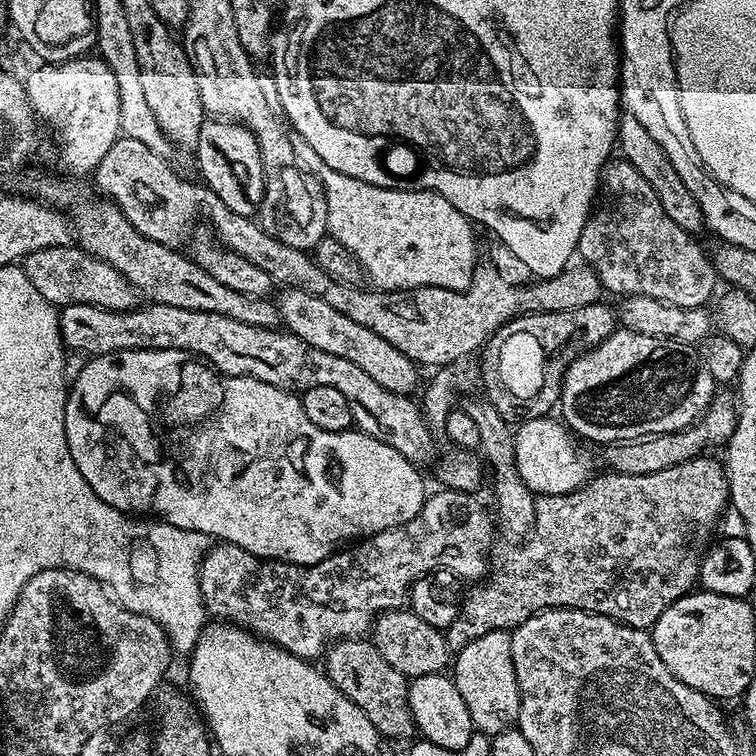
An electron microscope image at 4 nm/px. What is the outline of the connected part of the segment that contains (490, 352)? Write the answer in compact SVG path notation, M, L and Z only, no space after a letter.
M607 302L571 308L561 312L530 312L508 320L484 343L478 359L478 380L484 383L483 395L497 408L498 414L511 426L525 424L539 416L549 415L560 398L560 381L568 368L583 352L596 348L618 327L618 312Z

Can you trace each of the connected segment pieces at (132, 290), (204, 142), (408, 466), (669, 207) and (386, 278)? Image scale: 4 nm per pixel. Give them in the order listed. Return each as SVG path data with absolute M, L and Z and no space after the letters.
M56 246L38 250L24 257L22 267L26 278L34 282L34 290L46 298L46 302L65 304L89 304L115 312L128 312L141 303L140 291L125 276L105 260L91 256L79 246Z
M205 119L202 130L198 130L194 155L204 175L203 183L218 194L234 214L255 217L259 213L264 203L264 167L254 134L226 120Z
M122 350L121 352L111 352L110 354L91 357L85 363L84 369L78 374L78 378L71 381L68 389L66 410L64 411L64 425L66 426L66 442L70 446L70 458L74 458L74 466L78 466L78 470L82 470L82 478L86 478L86 482L90 482L90 490L94 490L94 494L98 494L98 498L102 498L102 502L106 502L110 506L114 506L118 510L129 514L143 514L148 518L159 518L164 523L173 524L182 530L198 530L202 534L211 536L213 541L242 546L242 550L246 550L255 556L261 556L263 560L283 560L286 564L298 564L301 566L317 564L328 556L333 556L335 552L349 547L353 542L359 542L374 534L378 534L382 530L390 530L394 526L410 522L410 518L414 518L414 514L418 514L418 510L422 510L426 499L424 480L420 477L421 469L408 461L406 457L403 457L394 446L379 441L378 438L370 437L359 430L349 430L347 432L318 430L318 426L314 426L314 422L310 422L310 418L306 418L306 410L302 410L302 402L299 395L284 392L281 388L275 388L266 382L258 382L249 376L226 376L222 372L217 372L211 364L193 356L191 352L179 352L178 350Z
M631 114L621 115L618 152L623 159L630 162L630 166L634 166L634 170L638 170L638 174L642 174L642 178L646 178L646 182L650 182L654 194L658 194L658 202L662 202L662 210L666 210L666 214L670 214L671 220L678 222L682 230L693 234L705 231L704 215L698 202L694 202L694 194L690 194L690 189L686 187L686 182L682 182L678 170L670 166L666 158L666 150L662 150L662 146L654 142L646 126L642 126L642 122L638 122L638 118L634 118Z
M289 131L288 137L297 164L317 176L324 187L328 211L327 235L342 242L342 246L350 250L350 254L359 262L367 283L373 289L398 292L410 288L449 288L455 292L463 292L470 287L478 267L476 236L472 233L474 225L454 205L446 202L446 198L442 198L437 192L394 190L374 186L358 178L350 178L350 174L338 174L338 170L330 170L330 166L326 166L326 162L322 162L322 158L314 154L310 142L306 142L302 134Z

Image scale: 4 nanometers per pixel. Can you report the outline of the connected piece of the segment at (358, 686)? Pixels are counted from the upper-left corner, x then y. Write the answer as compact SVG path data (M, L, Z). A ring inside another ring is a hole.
M349 638L335 641L327 649L322 664L336 690L350 698L350 702L354 702L354 706L358 706L358 710L362 710L362 714L366 714L366 718L370 718L370 722L374 722L377 730L389 741L408 742L417 735L415 720L408 705L409 677L394 670L394 666L390 666L390 662L386 662L382 654L378 654L371 639Z

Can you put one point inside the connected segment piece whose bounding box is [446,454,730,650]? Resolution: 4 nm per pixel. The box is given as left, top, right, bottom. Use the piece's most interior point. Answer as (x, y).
(624, 547)

